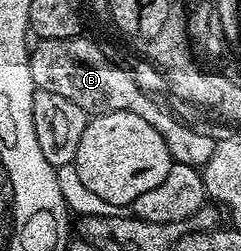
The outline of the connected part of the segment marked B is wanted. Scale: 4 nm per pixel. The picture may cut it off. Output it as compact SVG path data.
M85 35L71 39L38 40L32 46L29 55L31 79L34 86L43 91L55 91L55 95L63 95L71 99L71 103L79 103L83 111L90 115L127 111L139 115L139 119L147 119L169 148L174 162L178 165L196 165L204 167L215 155L218 138L209 133L200 133L181 121L176 121L165 109L160 109L147 94L141 90L141 85L125 69L120 69L99 46L88 41Z

